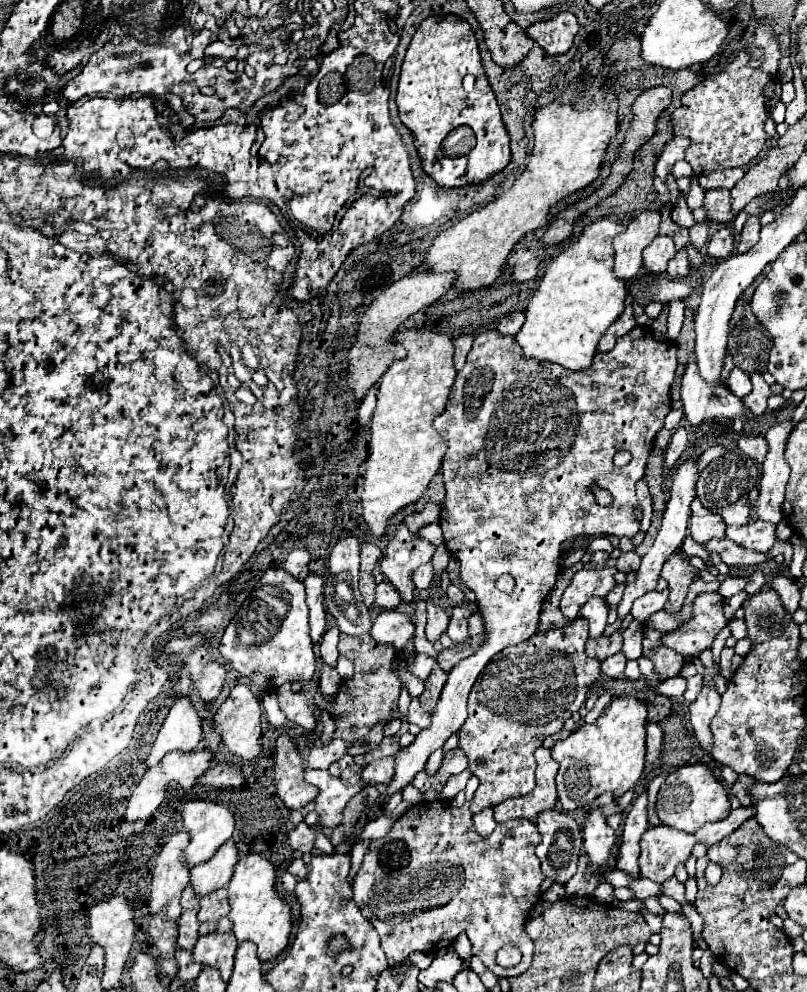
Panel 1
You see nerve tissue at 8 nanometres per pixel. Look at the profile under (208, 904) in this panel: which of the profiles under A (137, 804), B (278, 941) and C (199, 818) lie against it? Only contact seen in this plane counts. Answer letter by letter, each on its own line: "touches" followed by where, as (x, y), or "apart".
A: apart
B: touches (228, 901)
C: apart

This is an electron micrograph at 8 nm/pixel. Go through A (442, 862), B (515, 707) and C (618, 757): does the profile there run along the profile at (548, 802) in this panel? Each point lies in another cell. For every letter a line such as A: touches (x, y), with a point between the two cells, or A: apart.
A: touches (516, 818)
B: touches (534, 781)
C: touches (555, 775)

